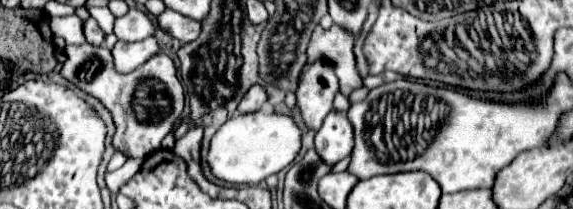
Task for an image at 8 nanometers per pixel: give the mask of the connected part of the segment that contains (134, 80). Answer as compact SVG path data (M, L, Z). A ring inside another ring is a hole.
M83 43L79 47L65 47L67 61L61 69L61 75L85 89L89 95L97 97L111 113L117 125L117 133L113 137L113 145L117 151L127 157L145 159L153 151L161 147L163 137L173 129L175 121L183 113L185 95L183 87L177 79L177 71L173 61L159 53L145 61L131 73L119 73L113 65L113 55L107 47L95 47Z

